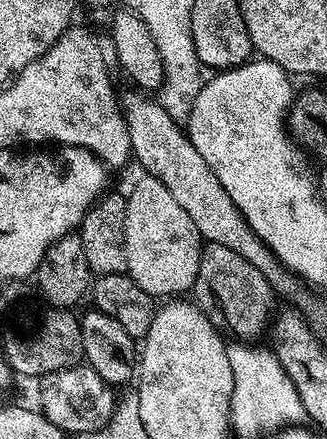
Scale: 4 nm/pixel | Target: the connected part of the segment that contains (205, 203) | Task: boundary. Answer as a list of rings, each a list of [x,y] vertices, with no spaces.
[[[131,91],[121,101],[121,108],[127,118],[129,127],[129,143],[134,160],[144,174],[155,177],[165,185],[166,190],[177,199],[178,206],[189,215],[193,227],[204,242],[229,247],[229,251],[237,251],[241,259],[249,259],[253,267],[265,275],[272,290],[283,297],[295,297],[299,293],[300,278],[287,269],[274,255],[273,251],[249,227],[249,223],[237,211],[233,199],[229,199],[229,191],[221,187],[221,179],[213,175],[209,163],[201,159],[197,147],[193,147],[190,137],[187,136],[184,126],[167,114],[156,100],[149,98],[139,91]]]

